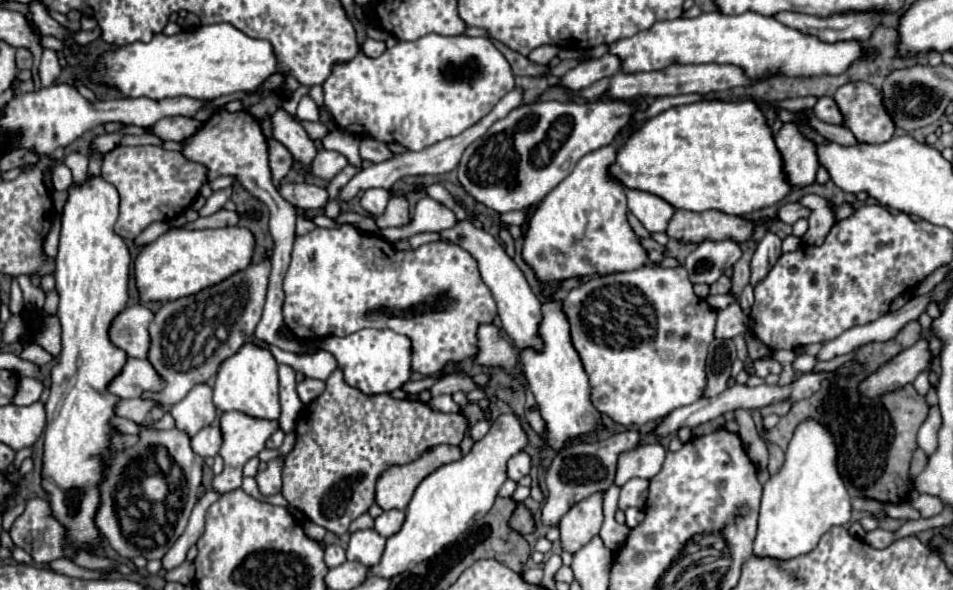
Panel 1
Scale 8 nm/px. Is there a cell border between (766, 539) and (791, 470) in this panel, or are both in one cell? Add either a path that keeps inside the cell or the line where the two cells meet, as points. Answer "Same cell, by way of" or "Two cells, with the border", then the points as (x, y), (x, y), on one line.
Same cell, by way of (777, 521)

